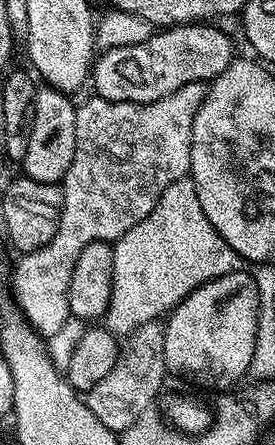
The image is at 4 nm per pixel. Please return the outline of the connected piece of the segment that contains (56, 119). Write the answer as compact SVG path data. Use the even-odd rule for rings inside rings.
M43 84L35 91L35 107L31 117L31 127L29 128L29 145L25 148L25 156L21 163L22 173L33 180L39 180L41 184L53 184L54 182L62 183L63 177L69 172L69 164L73 164L73 152L77 148L77 106L71 103L72 99L64 94L61 90L54 90L53 87Z

